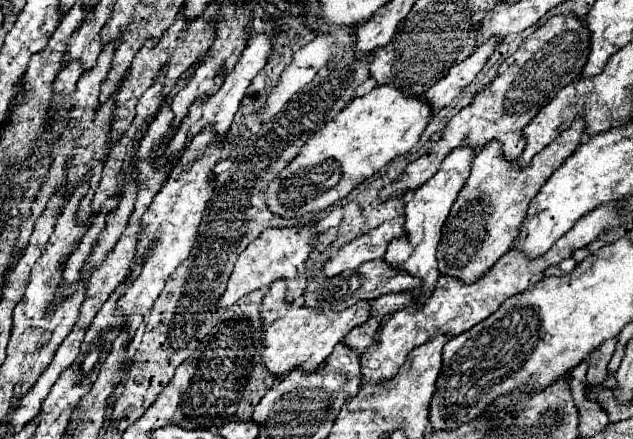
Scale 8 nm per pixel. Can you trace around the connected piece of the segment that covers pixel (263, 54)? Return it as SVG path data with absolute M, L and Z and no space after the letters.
M255 33L253 37L249 37L249 43L247 43L245 51L241 53L241 59L237 61L237 65L233 67L233 71L225 75L225 81L223 81L221 89L219 89L217 93L213 93L213 97L207 97L205 101L195 101L195 103L191 105L189 117L185 117L185 121L181 121L181 127L179 127L179 131L181 131L185 137L171 141L171 145L167 147L167 151L163 153L163 157L159 159L159 165L165 163L165 161L169 161L169 159L179 157L179 155L181 155L179 149L181 149L181 147L187 147L187 145L191 143L191 139L193 139L205 125L209 125L209 123L215 125L215 131L217 131L219 135L227 133L227 129L231 127L233 117L235 117L235 113L237 113L237 109L239 109L239 105L241 105L241 99L245 97L245 91L247 91L249 83L251 83L253 77L265 67L265 63L267 63L267 59L269 59L271 51L273 51L273 37L269 37L269 33Z

